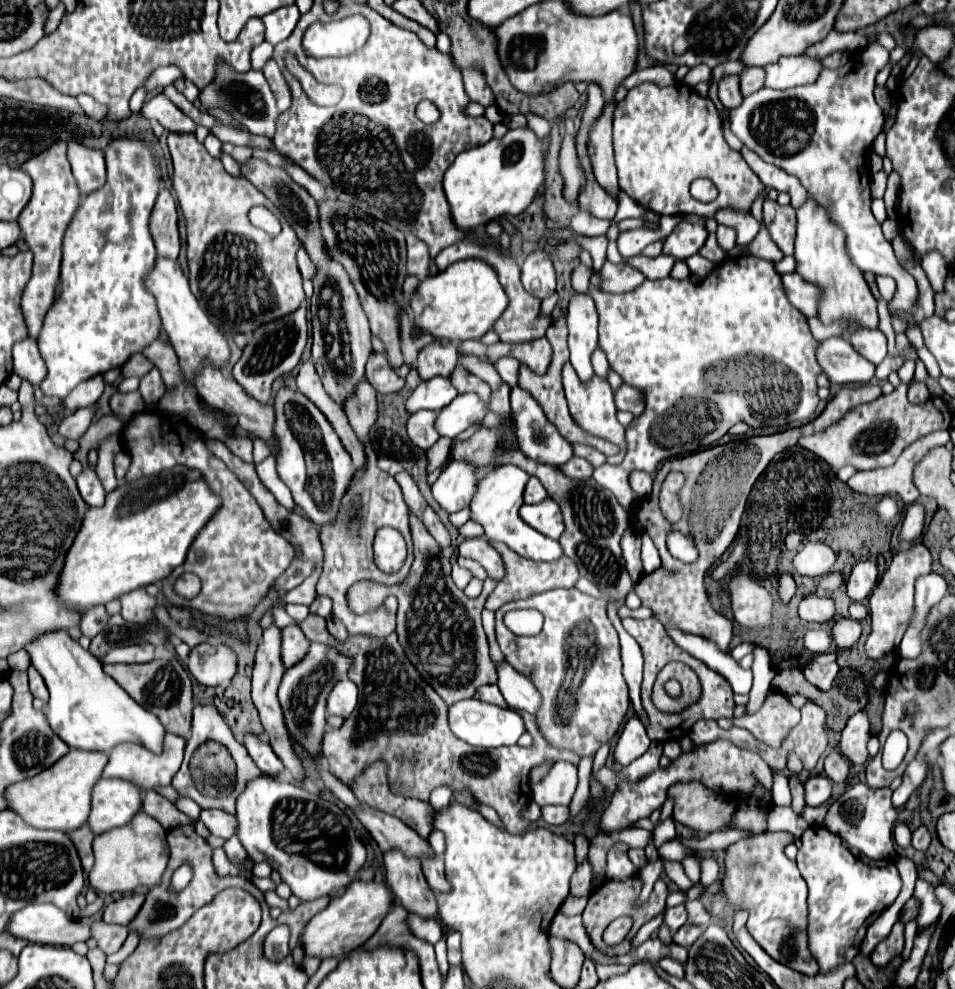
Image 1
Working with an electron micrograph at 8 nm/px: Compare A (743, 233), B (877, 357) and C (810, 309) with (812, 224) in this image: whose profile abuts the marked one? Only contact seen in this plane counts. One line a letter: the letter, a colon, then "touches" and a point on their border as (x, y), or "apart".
A: apart
B: touches (868, 328)
C: touches (815, 286)

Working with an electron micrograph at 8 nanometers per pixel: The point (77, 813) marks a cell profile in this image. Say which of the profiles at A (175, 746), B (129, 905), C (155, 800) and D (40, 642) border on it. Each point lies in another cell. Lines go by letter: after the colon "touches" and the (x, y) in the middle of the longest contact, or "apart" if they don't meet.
A: touches (105, 765)
B: apart
C: apart
D: touches (88, 750)

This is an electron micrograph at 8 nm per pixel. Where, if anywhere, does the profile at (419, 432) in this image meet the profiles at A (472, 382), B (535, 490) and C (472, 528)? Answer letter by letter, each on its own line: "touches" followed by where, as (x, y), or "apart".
A: apart
B: apart
C: apart

